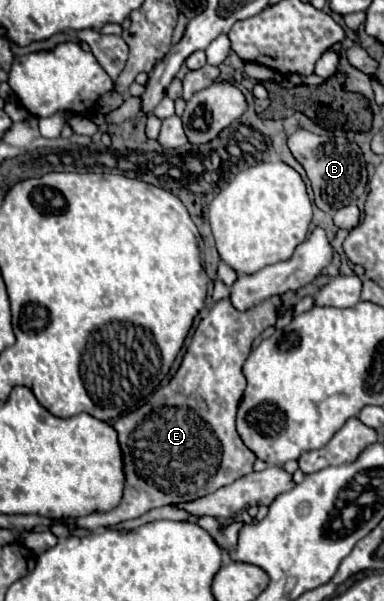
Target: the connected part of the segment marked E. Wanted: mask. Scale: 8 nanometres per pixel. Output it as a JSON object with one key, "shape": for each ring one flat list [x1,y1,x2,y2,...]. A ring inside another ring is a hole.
{"shape":[[271,297,269,301,263,301,261,305,239,313,233,309,229,299,221,299,215,303,205,319,195,329,195,335,183,355,183,361,173,375,173,379,163,385,159,391,153,393,153,397,139,409,123,415,113,423,115,431,119,433,119,443,123,451,125,461,125,493,119,503,109,513,91,513,87,517,73,519,71,523,75,527,97,531,107,525,115,525,125,519,135,519,147,513,153,507,173,505,173,503,185,503,193,501,197,497,209,495,217,491,219,487,225,487,233,483,235,479,247,475,253,471,253,463,257,455,243,443,241,435,237,433,235,419,237,419,237,407,245,391,245,377,241,373,243,363,247,361,251,353,253,341,271,325,275,325,275,311,279,307,279,297]]}

